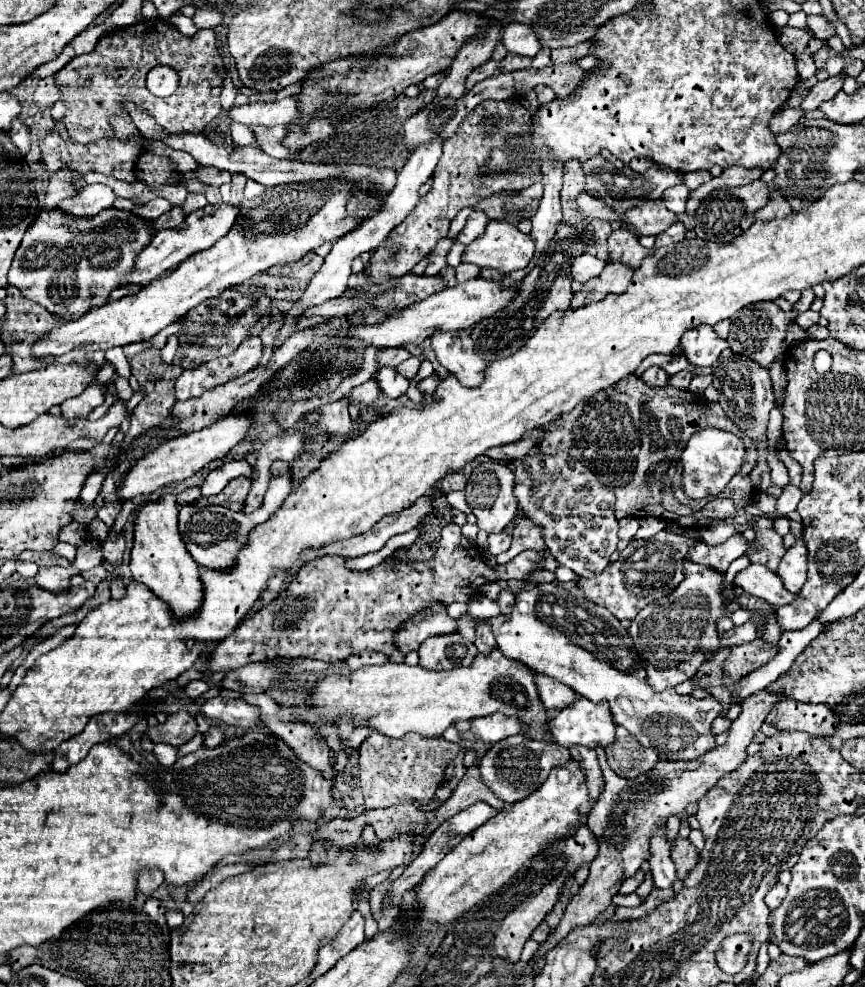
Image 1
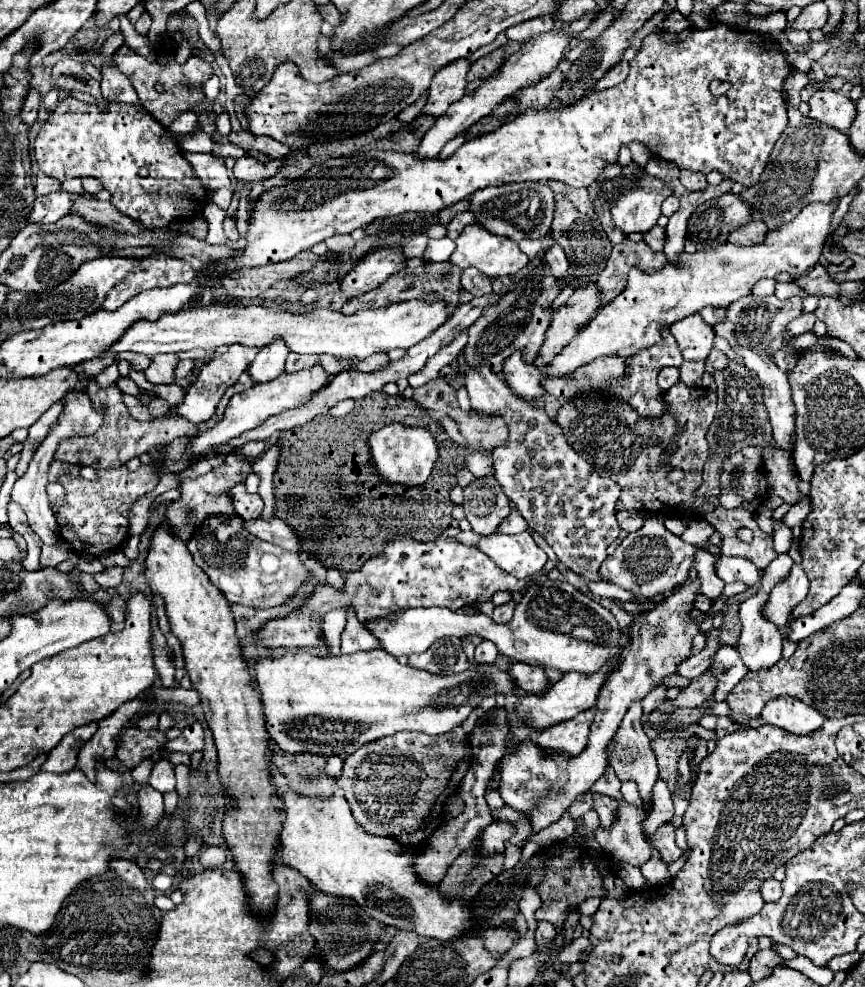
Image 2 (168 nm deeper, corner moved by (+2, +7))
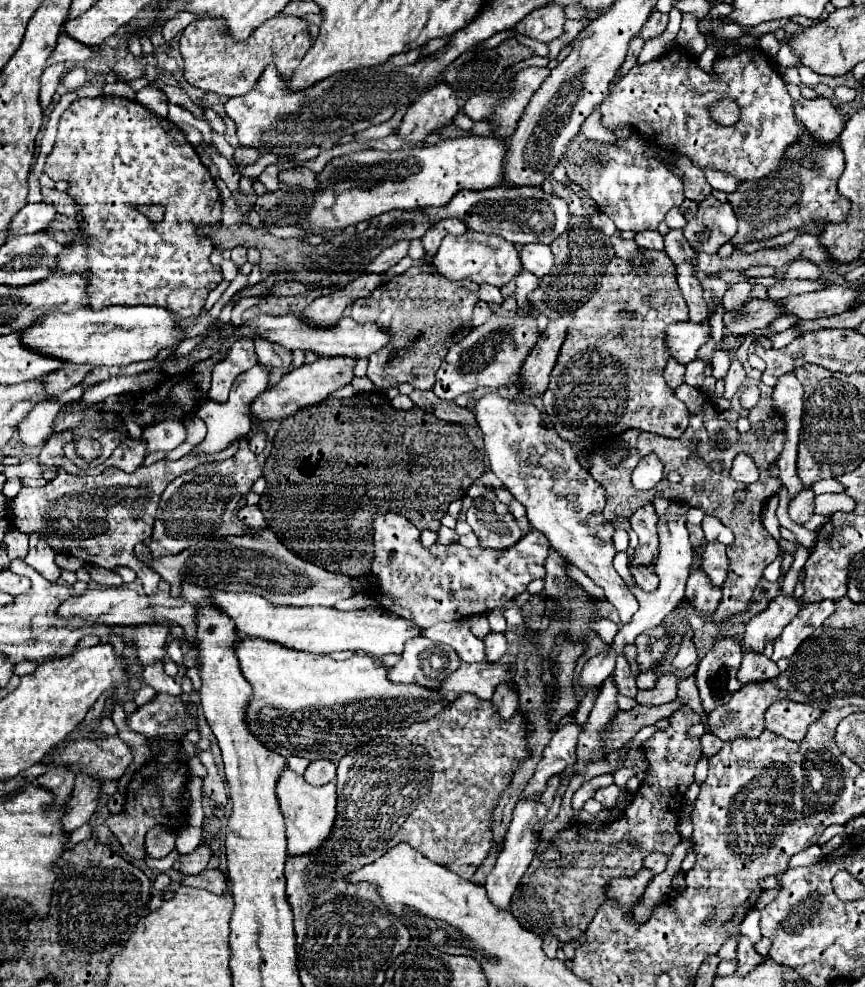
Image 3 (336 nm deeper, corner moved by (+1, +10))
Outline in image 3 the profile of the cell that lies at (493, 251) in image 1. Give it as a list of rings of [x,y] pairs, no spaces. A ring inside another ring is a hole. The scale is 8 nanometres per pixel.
[[[467,230],[465,234],[459,234],[459,236],[455,236],[455,234],[445,236],[433,258],[433,266],[437,268],[437,272],[441,272],[449,280],[469,278],[477,284],[487,282],[497,288],[507,284],[511,278],[517,276],[519,270],[523,270],[521,256],[511,242],[501,240],[501,236],[479,234],[475,230]]]

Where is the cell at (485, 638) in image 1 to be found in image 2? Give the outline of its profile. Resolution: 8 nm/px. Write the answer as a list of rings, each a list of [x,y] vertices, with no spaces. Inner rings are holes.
[[[482,641],[478,647],[476,647],[476,663],[484,663],[484,665],[492,665],[496,661],[496,655],[498,655],[498,649],[492,641]]]

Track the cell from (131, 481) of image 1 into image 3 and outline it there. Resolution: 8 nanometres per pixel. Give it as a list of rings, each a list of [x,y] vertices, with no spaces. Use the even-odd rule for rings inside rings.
[[[337,356],[333,360],[319,358],[313,364],[303,364],[295,370],[287,372],[275,386],[267,388],[265,392],[261,392],[261,396],[257,396],[257,400],[251,402],[251,406],[249,406],[251,420],[259,420],[259,422],[283,420],[301,408],[319,404],[331,392],[343,388],[345,384],[349,384],[353,380],[353,366],[355,366],[355,360],[345,360],[343,356]]]

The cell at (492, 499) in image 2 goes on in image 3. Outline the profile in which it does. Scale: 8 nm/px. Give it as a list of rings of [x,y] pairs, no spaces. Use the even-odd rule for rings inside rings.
[[[493,490],[473,500],[467,510],[467,524],[479,536],[483,548],[509,548],[509,544],[515,544],[523,536],[513,514],[509,514],[509,508]]]

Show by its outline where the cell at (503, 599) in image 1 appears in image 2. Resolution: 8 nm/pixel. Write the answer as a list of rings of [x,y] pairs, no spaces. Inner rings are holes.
[[[510,601],[510,603],[502,605],[502,607],[496,607],[492,619],[494,619],[496,623],[508,623],[508,619],[512,619],[512,615],[514,615],[514,607],[516,607],[514,601]]]

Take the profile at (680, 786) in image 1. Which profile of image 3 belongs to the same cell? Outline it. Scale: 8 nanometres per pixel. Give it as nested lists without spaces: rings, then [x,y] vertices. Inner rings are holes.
[[[611,784],[611,786],[607,786],[607,788],[599,788],[599,790],[595,790],[593,798],[595,798],[597,802],[601,802],[601,804],[603,804],[603,808],[611,810],[611,808],[617,804],[619,792],[621,792],[621,790],[619,790],[619,786]]]

